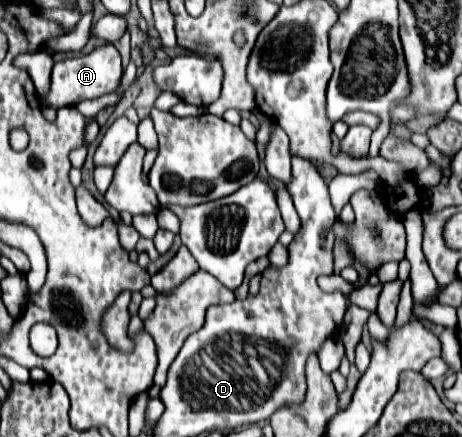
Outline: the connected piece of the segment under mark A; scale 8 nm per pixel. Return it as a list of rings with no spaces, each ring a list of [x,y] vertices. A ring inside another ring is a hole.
[[[107,44],[101,48],[95,48],[93,52],[89,52],[85,56],[75,56],[69,60],[55,62],[53,74],[51,74],[51,90],[47,96],[43,96],[43,100],[53,108],[73,106],[81,100],[93,100],[93,98],[111,94],[117,88],[121,74],[123,74],[121,54],[117,52],[117,48],[113,44]]]

